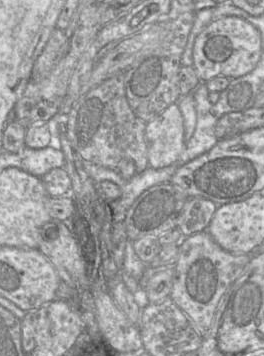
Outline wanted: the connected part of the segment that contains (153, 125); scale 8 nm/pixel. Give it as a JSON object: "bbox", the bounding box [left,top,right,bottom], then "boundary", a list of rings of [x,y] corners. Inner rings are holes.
{"bbox":[146,104,186,169],"boundary":[[[171,104],[159,115],[146,123],[149,167],[161,169],[176,162],[186,141],[184,121],[178,104]]]}

